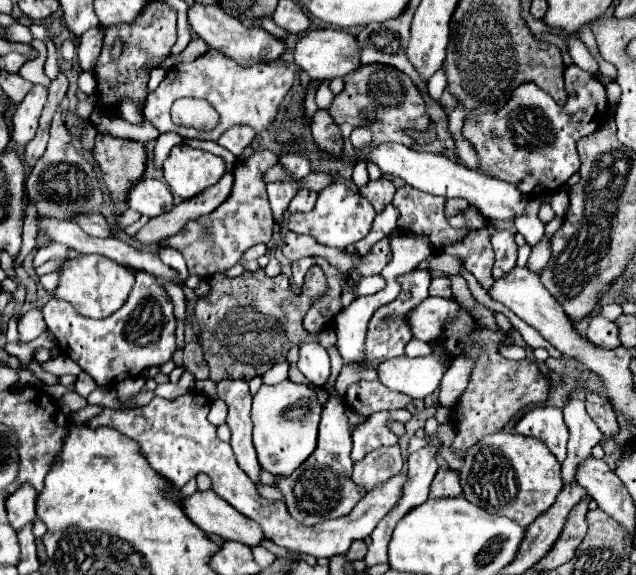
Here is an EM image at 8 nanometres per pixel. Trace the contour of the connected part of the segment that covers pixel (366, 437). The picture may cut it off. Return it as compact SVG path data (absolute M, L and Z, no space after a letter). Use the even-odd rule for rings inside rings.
M391 410L391 412L377 412L369 416L363 424L357 424L353 430L353 450L351 460L357 462L365 454L381 446L393 446L399 438L389 430L391 422L407 422L411 418L409 410Z

